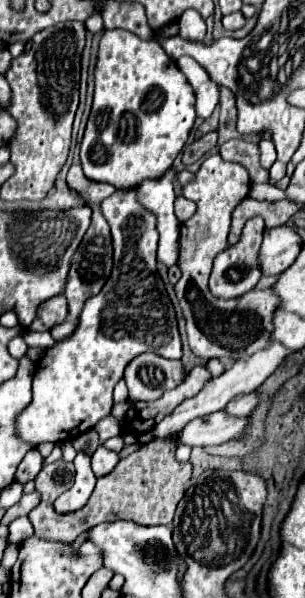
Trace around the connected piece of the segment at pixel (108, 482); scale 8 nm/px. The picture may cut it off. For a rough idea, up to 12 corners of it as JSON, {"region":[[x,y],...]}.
{"region":[[169,440],[97,478],[73,514],[53,508],[73,464],[47,464],[29,512],[35,534],[69,544],[101,522],[169,526],[191,478]]}

